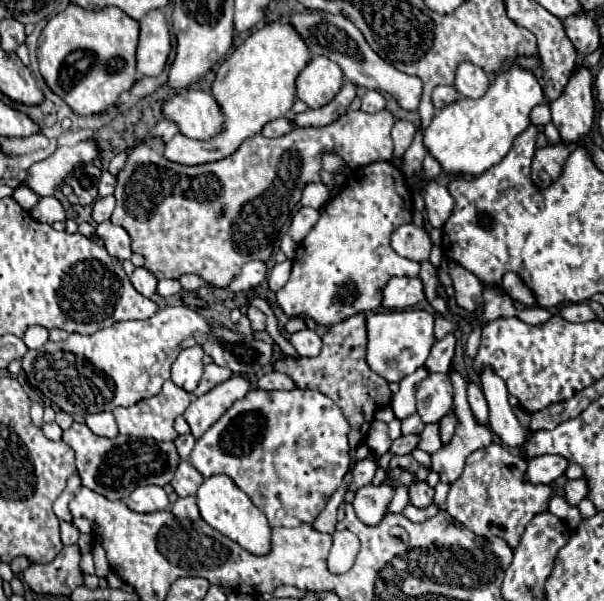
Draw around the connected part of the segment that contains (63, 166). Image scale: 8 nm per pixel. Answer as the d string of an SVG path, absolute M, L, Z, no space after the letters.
M80 141L74 147L58 147L48 159L30 167L30 177L24 181L40 197L52 197L54 187L72 173L78 163L90 163L98 155L94 141Z

